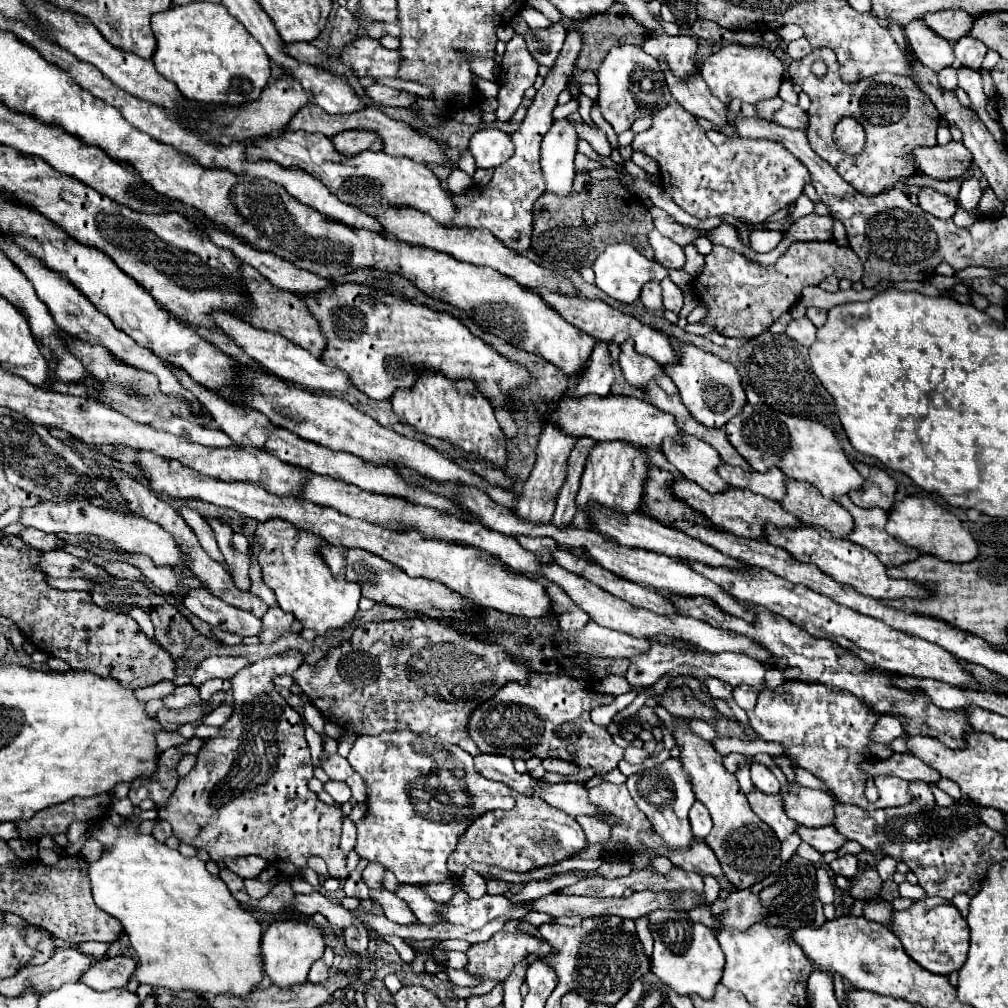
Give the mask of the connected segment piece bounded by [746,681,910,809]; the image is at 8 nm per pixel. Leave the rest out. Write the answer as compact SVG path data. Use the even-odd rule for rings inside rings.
M784 681L776 689L764 689L758 693L758 703L746 713L750 727L764 741L778 741L786 747L798 767L810 771L818 779L824 779L826 787L834 793L840 803L852 803L864 809L888 809L910 803L908 781L898 777L876 777L878 801L870 803L864 795L868 777L858 769L858 763L872 761L874 757L866 751L870 743L868 733L872 731L878 713L870 711L860 699L846 691L834 693L824 685L804 685L800 681Z

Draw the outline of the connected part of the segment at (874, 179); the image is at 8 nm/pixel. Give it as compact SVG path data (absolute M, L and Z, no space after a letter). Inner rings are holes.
M824 47L814 49L800 61L790 61L788 77L792 79L792 83L798 83L812 101L808 109L810 127L806 129L810 147L862 195L878 195L886 187L898 183L902 177L910 177L914 173L914 167L908 159L912 149L920 145L936 145L940 113L936 111L936 107L932 107L932 101L914 85L914 81L904 75L880 73L862 79L860 83L846 85L838 75L836 55ZM816 59L824 59L824 63L828 65L828 73L824 79L814 77L810 71ZM842 117L852 117L864 127L866 147L860 155L846 155L834 141L834 127Z

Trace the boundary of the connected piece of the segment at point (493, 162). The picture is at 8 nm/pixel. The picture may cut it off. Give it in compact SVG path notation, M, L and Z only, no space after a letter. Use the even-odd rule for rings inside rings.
M496 127L480 129L470 139L470 151L478 167L498 167L512 157L512 139Z

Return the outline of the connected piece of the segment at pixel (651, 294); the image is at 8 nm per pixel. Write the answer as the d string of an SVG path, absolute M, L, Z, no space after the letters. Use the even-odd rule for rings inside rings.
M660 281L646 283L646 285L642 287L640 301L642 301L650 311L660 311L660 309L662 309L662 289L660 289Z

